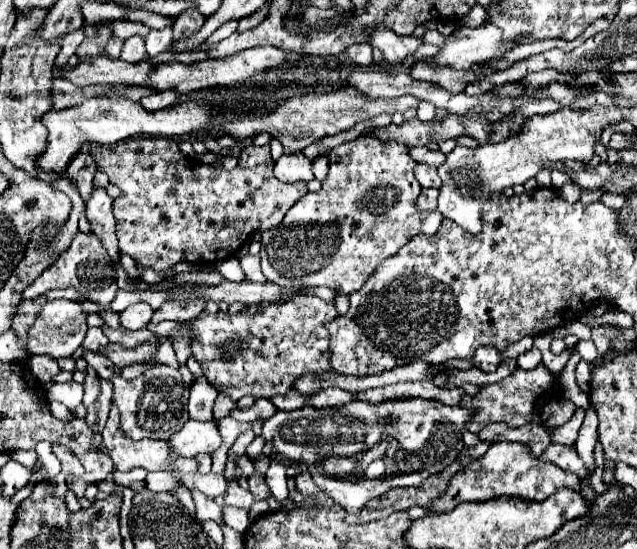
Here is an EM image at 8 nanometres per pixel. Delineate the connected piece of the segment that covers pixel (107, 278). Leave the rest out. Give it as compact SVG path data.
M77 232L71 246L59 256L59 260L43 274L39 276L23 294L25 300L33 300L39 294L45 294L53 288L75 288L77 292L81 292L83 296L87 296L91 302L109 306L109 302L115 298L117 294L117 272L113 268L113 262L107 254L107 250L103 250L103 244L99 242L99 236L95 236L93 232L83 234Z

